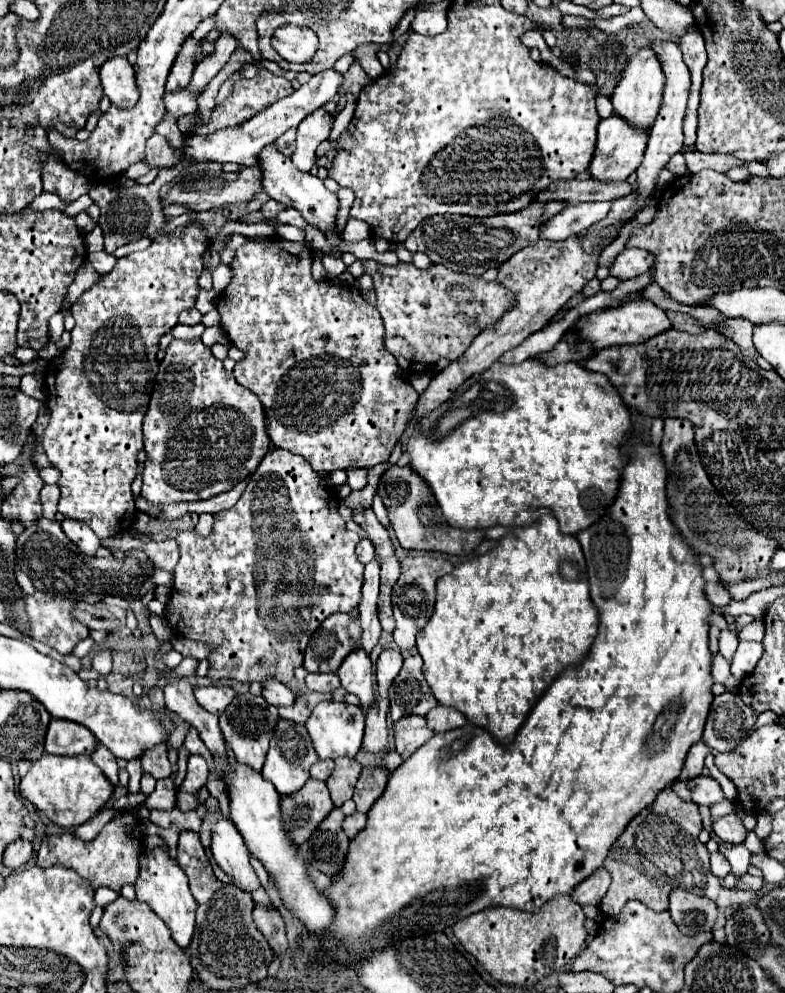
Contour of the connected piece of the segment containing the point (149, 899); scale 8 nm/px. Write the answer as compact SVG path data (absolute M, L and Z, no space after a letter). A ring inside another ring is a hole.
M160 847L154 851L144 851L140 857L140 875L136 879L136 899L150 905L150 909L168 925L172 931L172 939L184 949L192 941L194 933L194 915L196 915L196 899L188 889L188 877L180 869L176 861L170 859L168 849Z

